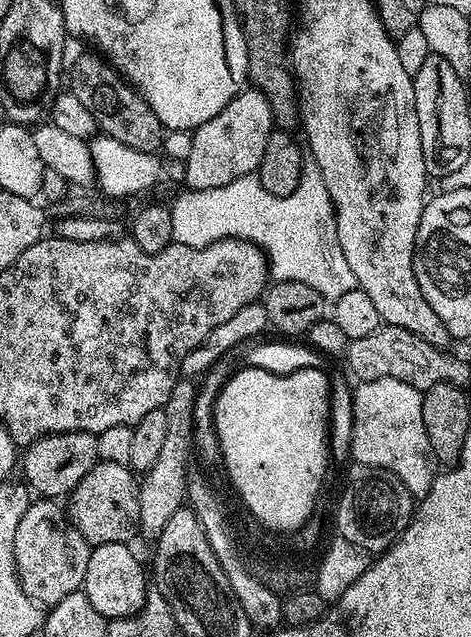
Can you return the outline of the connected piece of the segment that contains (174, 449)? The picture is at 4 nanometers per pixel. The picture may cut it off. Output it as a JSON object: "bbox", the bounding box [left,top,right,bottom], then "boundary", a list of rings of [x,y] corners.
{"bbox":[137,377,197,541],"boundary":[[[189,377],[178,378],[171,389],[171,397],[167,397],[163,408],[167,417],[167,438],[163,441],[163,450],[159,452],[155,465],[151,465],[151,469],[144,472],[137,489],[137,526],[140,534],[145,534],[149,541],[156,541],[159,533],[163,533],[163,525],[167,525],[167,521],[171,521],[175,512],[183,507],[181,462],[184,461],[185,454],[189,455],[193,451],[192,407],[195,405],[197,390],[194,380]]]}

